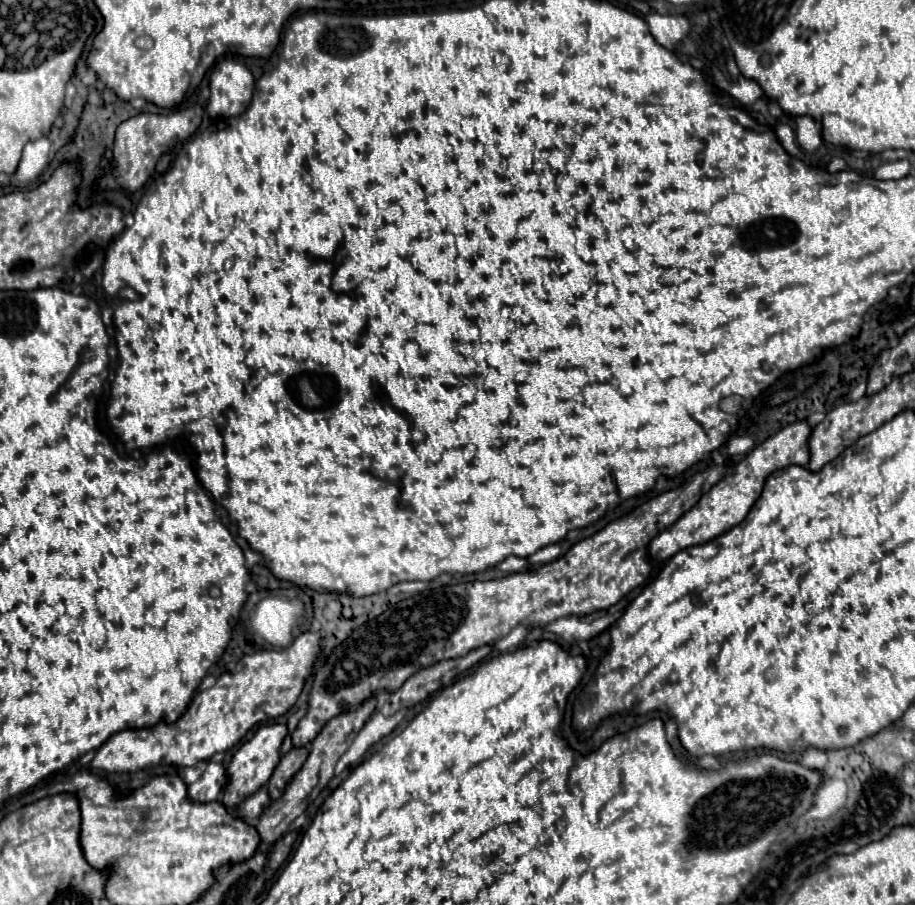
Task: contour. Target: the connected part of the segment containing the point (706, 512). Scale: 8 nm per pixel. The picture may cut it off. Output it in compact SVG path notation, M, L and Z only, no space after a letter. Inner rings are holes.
M795 422L795 424L789 424L787 428L779 430L775 436L767 438L765 442L761 442L757 448L753 448L753 452L747 454L741 462L737 462L705 496L701 496L701 500L689 512L685 512L681 516L681 520L677 520L677 524L671 524L669 528L665 528L665 532L657 534L649 542L649 556L653 556L653 562L667 560L667 558L675 556L679 550L685 550L689 546L705 544L705 542L721 536L721 532L727 532L729 528L743 522L743 518L747 516L747 512L759 498L765 478L769 474L773 474L775 470L781 470L785 466L791 466L791 464L807 466L809 434L811 434L811 428L805 422Z

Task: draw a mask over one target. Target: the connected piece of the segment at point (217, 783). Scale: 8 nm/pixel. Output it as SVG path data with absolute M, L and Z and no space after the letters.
M207 762L201 778L197 782L189 784L187 796L193 802L213 802L221 796L221 788L225 782L227 782L225 766L217 764L217 762Z

